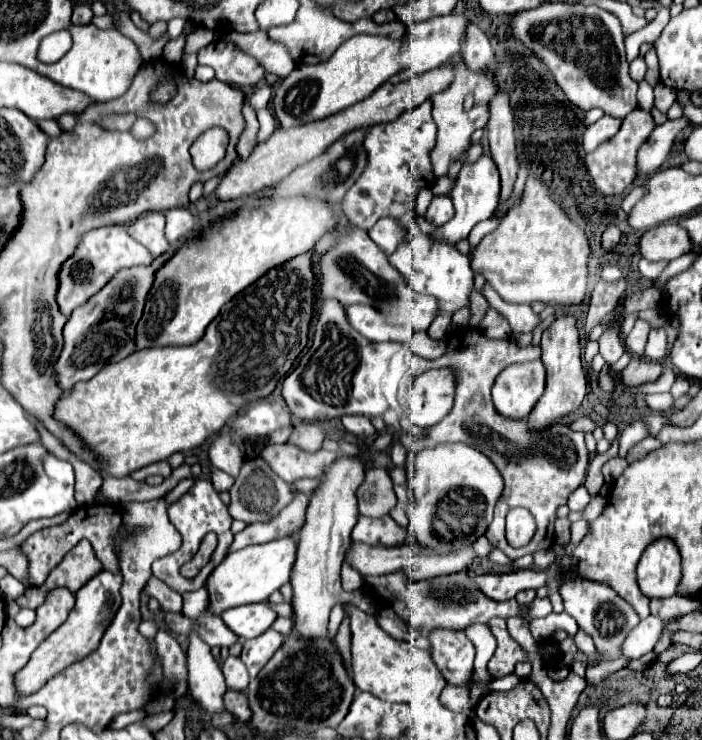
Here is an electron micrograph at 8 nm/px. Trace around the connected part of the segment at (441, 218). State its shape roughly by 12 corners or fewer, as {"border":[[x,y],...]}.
{"border":[[435,196],[425,218],[435,226],[453,218],[451,198]]}

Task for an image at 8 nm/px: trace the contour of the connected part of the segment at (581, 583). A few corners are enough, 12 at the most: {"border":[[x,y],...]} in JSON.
{"border":[[551,548],[533,566],[557,566],[565,612],[615,660],[639,624],[605,582],[577,576],[579,562]]}

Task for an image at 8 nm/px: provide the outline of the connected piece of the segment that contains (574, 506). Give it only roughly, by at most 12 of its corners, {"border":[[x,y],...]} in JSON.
{"border":[[585,486],[571,492],[571,510],[583,510],[589,504],[589,492]]}

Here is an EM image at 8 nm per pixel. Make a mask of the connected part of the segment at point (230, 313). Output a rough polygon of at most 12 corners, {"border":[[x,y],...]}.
{"border":[[311,252],[191,346],[107,364],[57,420],[127,476],[269,396],[307,344]]}

